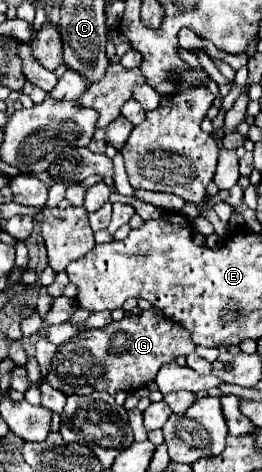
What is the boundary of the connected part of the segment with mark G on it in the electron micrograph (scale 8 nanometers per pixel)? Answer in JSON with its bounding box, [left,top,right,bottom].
[45,311,195,395]

